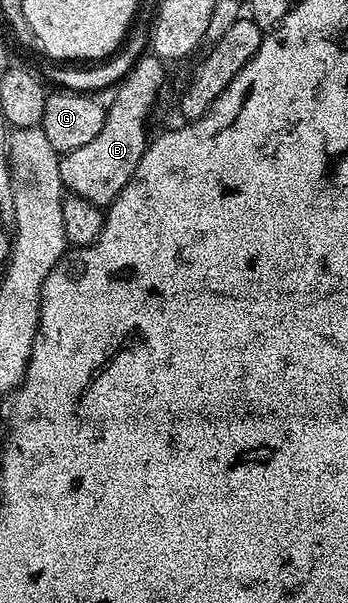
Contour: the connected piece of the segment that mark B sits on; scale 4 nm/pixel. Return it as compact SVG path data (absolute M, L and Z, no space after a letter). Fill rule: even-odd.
M144 54L132 66L132 70L122 77L117 85L118 93L114 96L114 101L106 108L104 126L100 126L100 134L92 138L92 142L87 142L85 146L80 146L80 150L72 150L65 153L58 161L62 187L67 193L84 198L97 208L105 209L128 186L128 182L136 174L136 166L140 166L140 158L144 154L148 143L146 136L146 123L150 120L150 111L154 108L154 103L158 100L158 95L162 92L162 87L166 84L167 65L153 54Z

